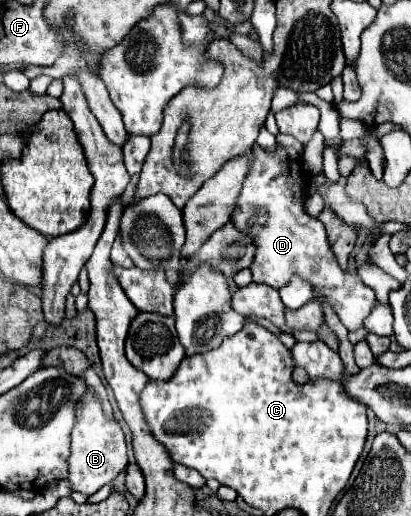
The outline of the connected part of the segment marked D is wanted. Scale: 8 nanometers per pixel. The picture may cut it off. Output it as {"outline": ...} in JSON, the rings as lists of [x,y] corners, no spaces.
{"outline":[[[254,145],[250,161],[250,173],[256,173],[258,181],[242,183],[242,191],[236,199],[236,211],[230,215],[230,223],[238,231],[244,231],[256,239],[256,255],[250,265],[252,281],[280,289],[292,275],[300,275],[302,279],[308,279],[312,287],[316,287],[314,301],[330,303],[348,331],[360,329],[376,305],[374,291],[364,285],[358,275],[338,267],[324,225],[320,219],[306,213],[304,199],[310,187],[310,175],[304,173],[300,159],[290,157],[282,145],[276,145],[272,151]]]}

